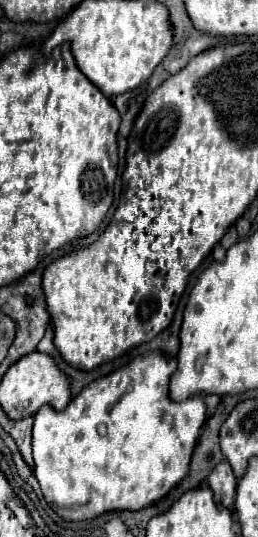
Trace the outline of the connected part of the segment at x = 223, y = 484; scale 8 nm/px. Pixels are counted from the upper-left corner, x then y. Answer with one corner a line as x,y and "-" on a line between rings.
222,460
210,474
208,474
208,486
214,490
214,498
222,502
228,510
234,510
234,496
236,496
236,476
226,460

